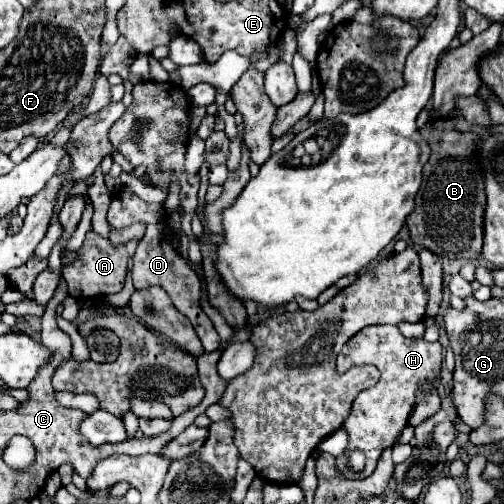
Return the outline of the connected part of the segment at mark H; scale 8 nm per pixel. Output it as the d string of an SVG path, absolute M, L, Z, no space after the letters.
M368 326L344 344L336 360L338 372L346 372L348 368L362 364L376 366L382 376L376 388L360 392L360 396L354 400L352 414L346 418L342 428L348 432L348 452L362 450L366 454L366 468L364 472L350 472L346 468L348 454L340 454L340 458L336 458L336 470L342 474L342 478L368 478L374 472L382 450L396 444L402 428L408 424L410 410L414 408L418 384L430 376L440 374L442 346L438 342L404 338L398 326Z

